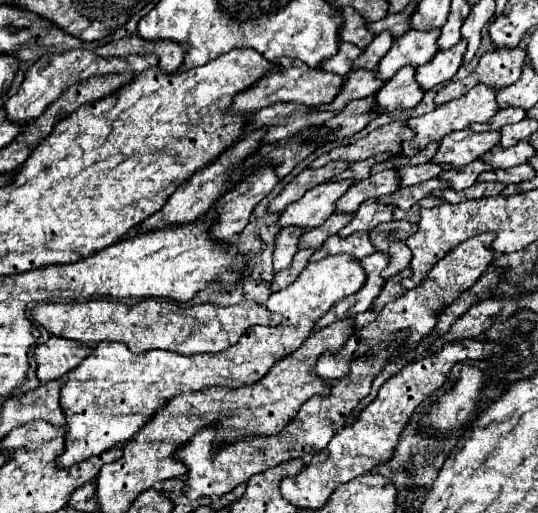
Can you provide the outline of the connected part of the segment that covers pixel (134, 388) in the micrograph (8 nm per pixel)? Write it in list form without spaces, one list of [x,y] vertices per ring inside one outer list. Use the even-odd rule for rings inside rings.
[[[347,254],[327,256],[315,264],[309,264],[297,276],[297,280],[293,284],[289,284],[287,288],[283,288],[279,292],[273,292],[265,303],[269,311],[283,316],[283,322],[279,326],[251,326],[251,330],[247,330],[243,334],[243,338],[239,338],[239,342],[235,346],[231,346],[231,350],[223,350],[219,354],[183,356],[183,354],[175,354],[169,350],[151,350],[151,352],[143,352],[143,354],[133,354],[131,350],[127,350],[127,346],[123,346],[123,342],[97,344],[91,350],[91,354],[75,370],[71,370],[65,376],[65,384],[61,388],[61,408],[63,408],[63,414],[67,420],[67,424],[65,424],[67,434],[65,434],[65,450],[57,458],[57,466],[69,468],[89,456],[97,456],[97,454],[109,450],[117,442],[129,442],[135,436],[135,432],[175,394],[189,392],[189,390],[201,390],[205,386],[237,388],[237,386],[247,386],[251,382],[257,382],[271,370],[271,366],[277,360],[295,352],[301,346],[301,342],[313,332],[315,320],[319,320],[339,298],[355,294],[363,286],[363,282],[365,282],[365,272],[363,272],[361,264],[355,262]]]

